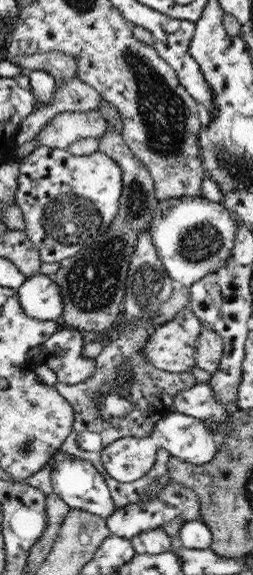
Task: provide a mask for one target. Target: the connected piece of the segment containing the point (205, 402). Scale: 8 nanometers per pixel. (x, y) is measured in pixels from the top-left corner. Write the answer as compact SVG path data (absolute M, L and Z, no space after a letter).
M196 383L192 388L178 392L174 396L176 413L186 414L194 418L224 424L228 420L226 405L222 405L214 397L214 389L210 384Z

